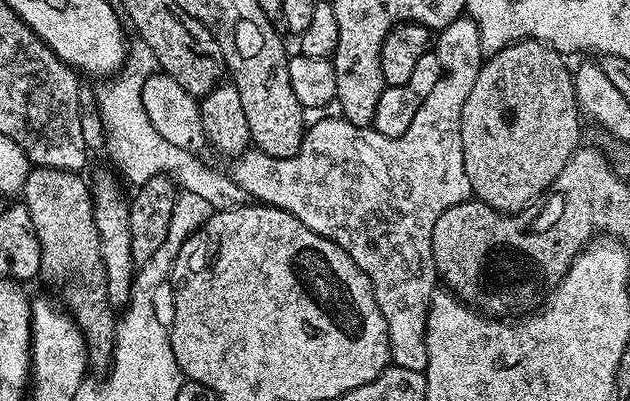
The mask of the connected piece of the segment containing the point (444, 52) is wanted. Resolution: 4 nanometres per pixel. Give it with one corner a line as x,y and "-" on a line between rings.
467,16
455,18
445,30
439,31
438,37
434,42
434,53
438,56
438,64
442,64
442,76
438,76
438,84
434,84
430,96
426,96
426,100
422,100
422,108
418,108
418,113
414,115
414,120
410,120
410,128
406,128
406,132
402,136
397,138
382,136
372,126
355,126
342,116
324,118
321,122
314,123
313,126
311,123
310,129
304,135
299,152
294,156
275,158
274,156
268,156
262,150
249,148
233,161
236,163
230,169
233,181
241,185
251,199
257,200
265,206
277,206
286,212
290,212
295,218
302,220
302,224
306,224
306,228
310,228
314,232
318,232
318,236
338,244
352,257
354,264
370,280
370,284
374,288
374,296
378,300
378,308
386,320
386,328
390,336
391,365
422,371
428,366
428,353
424,343
424,325
428,319
428,309
432,303
432,295
438,289
432,233
434,232
434,224
438,220
438,216
442,216
442,212
446,212
446,208
454,208
454,204
469,201
472,194
470,180
466,176
466,164
462,156
462,132
460,131
462,104
466,104
466,96
470,96
470,88
474,88
474,80
478,80
478,72
486,58
480,43
480,37
478,36
478,28
474,24
474,20

